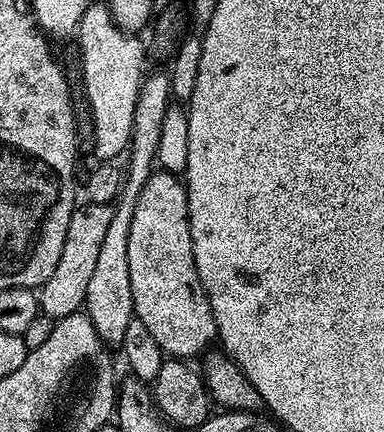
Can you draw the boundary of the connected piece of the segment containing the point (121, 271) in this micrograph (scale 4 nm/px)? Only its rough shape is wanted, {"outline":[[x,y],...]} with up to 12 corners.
{"outline":[[165,73],[143,80],[122,192],[88,281],[84,314],[107,345],[136,318],[128,229],[156,167]]}

